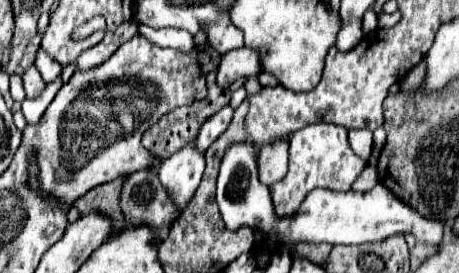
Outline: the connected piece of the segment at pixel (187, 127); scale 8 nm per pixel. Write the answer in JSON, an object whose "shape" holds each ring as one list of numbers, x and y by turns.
{"shape":[[212,69,212,71,206,75,206,79,208,79,208,97,206,97,204,101,196,101,196,103,192,103,192,105,188,105,188,107,174,109,172,113,168,113,166,117,162,117,162,119,144,135,144,141,142,141,142,143,148,145,148,149,152,151,152,155,156,155,156,157,160,159,160,163,162,163,164,159,168,159,168,155,172,155,172,153,174,153,176,149,180,149,182,145,194,141,194,137,198,135,202,123,204,123,206,119,210,119,216,111,220,111,222,107,226,107,226,105,230,103,232,93,230,93,230,89,218,87,218,83,216,83,216,69]]}

